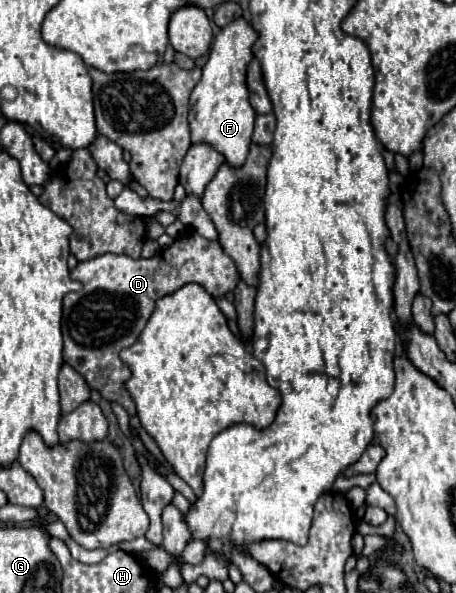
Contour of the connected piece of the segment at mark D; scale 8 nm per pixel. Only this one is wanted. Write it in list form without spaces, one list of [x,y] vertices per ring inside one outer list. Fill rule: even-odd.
[[[184,232],[172,246],[160,250],[152,258],[134,260],[126,254],[108,252],[78,262],[70,272],[70,278],[78,280],[82,290],[64,296],[64,362],[74,366],[86,378],[90,388],[100,390],[106,400],[118,402],[130,416],[136,416],[136,404],[126,390],[130,368],[120,360],[120,352],[136,342],[152,316],[156,300],[188,282],[202,284],[214,298],[218,298],[236,288],[240,274],[218,242],[206,240],[196,232]]]

